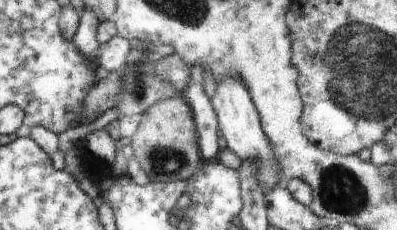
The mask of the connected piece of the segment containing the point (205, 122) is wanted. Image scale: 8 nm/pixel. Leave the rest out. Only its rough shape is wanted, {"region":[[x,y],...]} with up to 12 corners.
{"region":[[202,66],[182,95],[192,109],[202,161],[222,150],[217,116]]}

